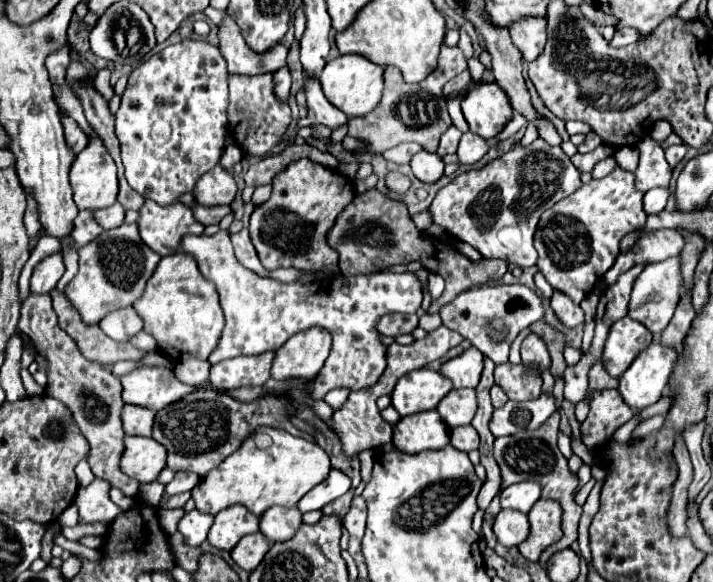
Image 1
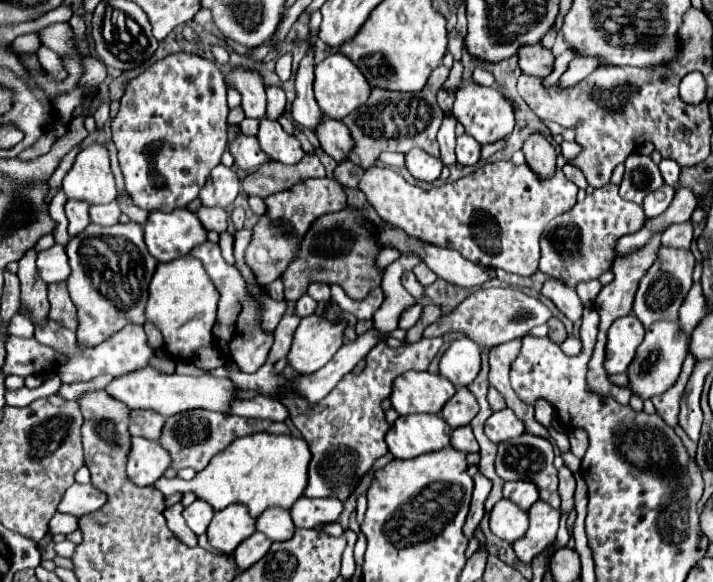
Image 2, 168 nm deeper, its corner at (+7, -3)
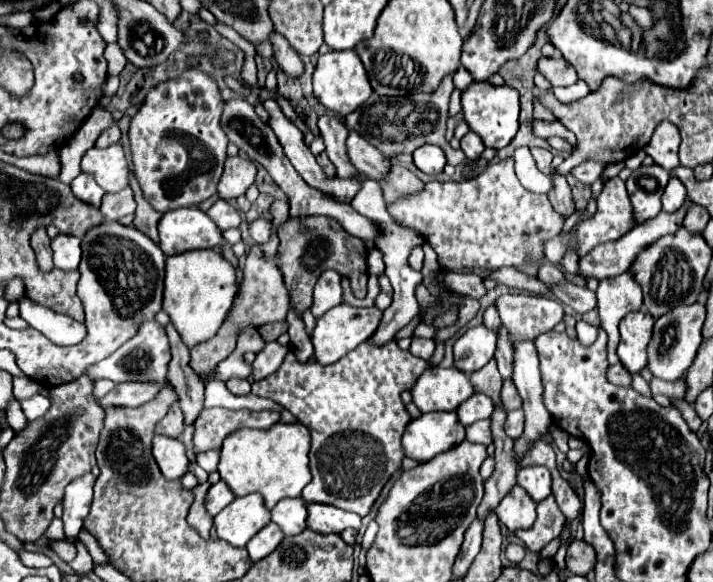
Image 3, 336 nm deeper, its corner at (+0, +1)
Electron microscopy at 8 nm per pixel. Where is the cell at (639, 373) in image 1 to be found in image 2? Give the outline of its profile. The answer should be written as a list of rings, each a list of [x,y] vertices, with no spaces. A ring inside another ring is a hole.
[[[679,321],[653,323],[653,327],[649,327],[645,333],[643,343],[637,347],[637,355],[627,371],[631,381],[631,391],[641,395],[643,399],[651,399],[655,395],[665,393],[677,381],[681,373],[681,365],[687,357],[687,351],[689,351],[689,335],[681,329]]]

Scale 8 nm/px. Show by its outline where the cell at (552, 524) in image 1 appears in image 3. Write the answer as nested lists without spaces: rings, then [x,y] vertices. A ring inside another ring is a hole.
[[[550,495],[538,503],[536,523],[530,529],[516,531],[516,537],[522,539],[530,551],[540,553],[554,537],[558,537],[562,533],[564,521],[566,521],[564,513],[558,509],[556,499]]]

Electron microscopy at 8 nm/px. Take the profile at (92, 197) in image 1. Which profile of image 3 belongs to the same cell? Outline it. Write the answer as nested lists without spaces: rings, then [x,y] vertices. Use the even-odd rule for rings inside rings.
[[[118,143],[106,149],[88,149],[80,167],[86,175],[92,175],[106,193],[118,193],[128,185],[128,163]]]

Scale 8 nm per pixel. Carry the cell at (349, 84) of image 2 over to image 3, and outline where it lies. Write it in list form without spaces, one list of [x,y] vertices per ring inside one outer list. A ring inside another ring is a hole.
[[[352,49],[330,51],[330,53],[318,57],[318,65],[314,69],[314,95],[326,109],[330,109],[338,115],[352,113],[372,95],[372,87],[370,87],[366,69],[360,63],[360,57],[356,55],[356,51],[352,51]]]

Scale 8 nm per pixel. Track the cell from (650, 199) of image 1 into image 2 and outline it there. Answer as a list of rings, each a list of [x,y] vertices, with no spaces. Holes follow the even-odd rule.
[[[663,185],[661,189],[649,193],[643,201],[645,215],[647,217],[659,217],[669,207],[669,203],[673,201],[673,195],[675,195],[675,189],[669,187],[669,185]]]

